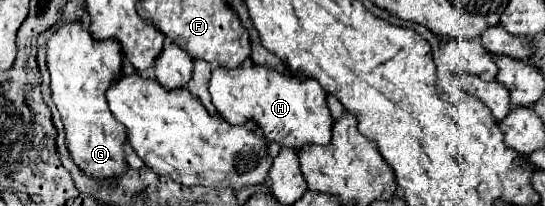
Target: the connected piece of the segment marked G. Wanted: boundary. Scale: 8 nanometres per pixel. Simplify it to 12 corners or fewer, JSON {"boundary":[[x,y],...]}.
{"boundary":[[83,20],[47,40],[51,96],[77,166],[127,166],[125,126],[105,90],[121,76],[117,40]]}

